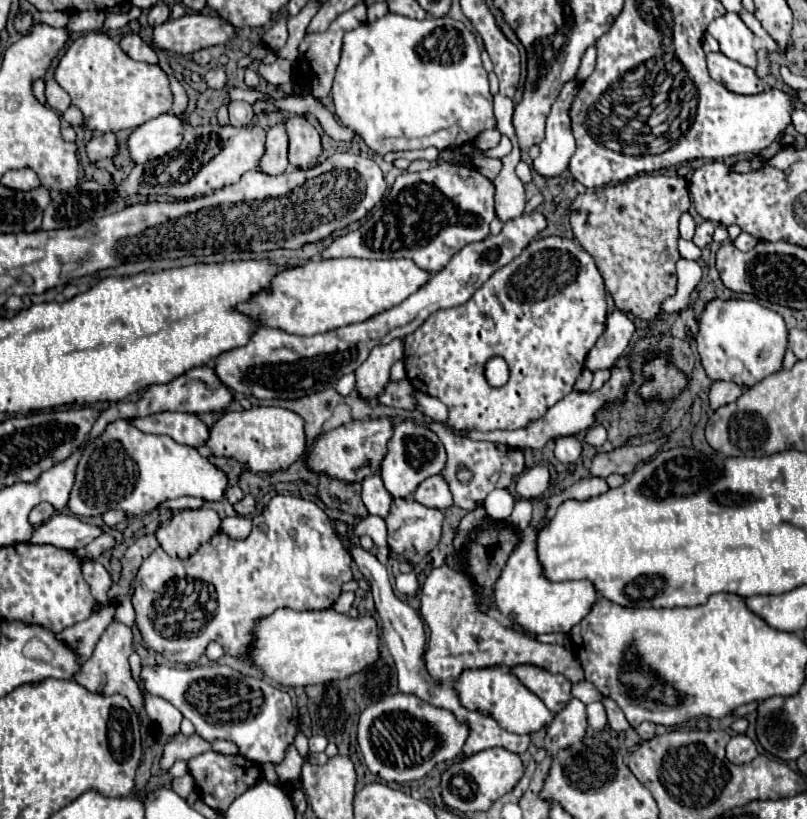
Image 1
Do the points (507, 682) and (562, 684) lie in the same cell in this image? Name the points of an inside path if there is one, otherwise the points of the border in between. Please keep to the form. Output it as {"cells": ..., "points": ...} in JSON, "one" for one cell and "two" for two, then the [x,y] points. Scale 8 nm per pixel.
{"cells":"two","points":[[512,670],[512,673],[515,673],[516,677],[532,693],[535,693],[542,699],[544,705],[553,713],[553,716]]}

